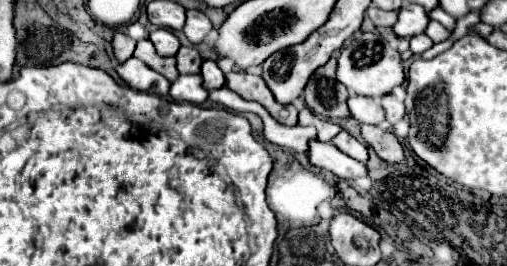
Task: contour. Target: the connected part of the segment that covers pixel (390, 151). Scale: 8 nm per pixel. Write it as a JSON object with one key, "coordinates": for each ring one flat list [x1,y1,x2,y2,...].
{"coordinates":[[361,124,361,136,377,152,377,156,387,160,389,164,399,164,405,160,403,146,399,144,399,140,391,132,381,130,379,126]]}

